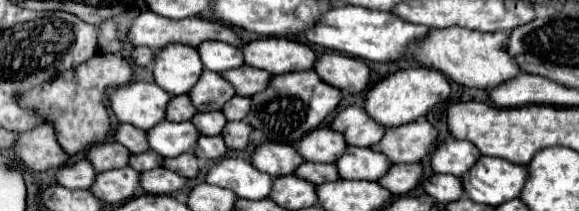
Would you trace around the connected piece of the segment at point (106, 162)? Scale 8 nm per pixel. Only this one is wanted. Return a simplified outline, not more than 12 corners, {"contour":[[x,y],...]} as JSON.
{"contour":[[92,144],[84,158],[96,172],[128,166],[122,144]]}

